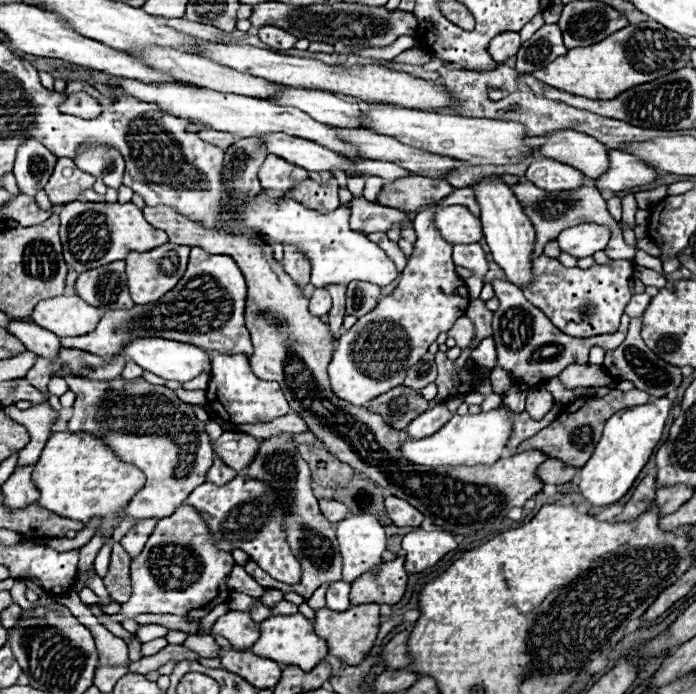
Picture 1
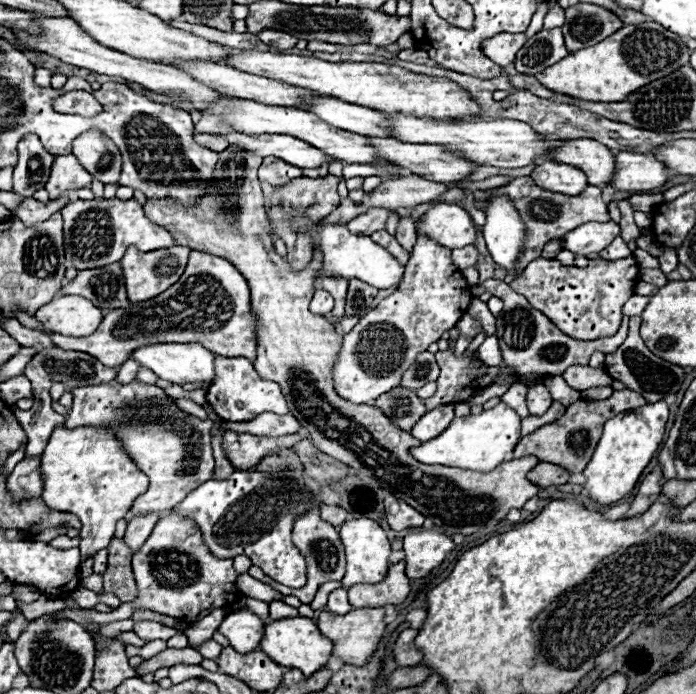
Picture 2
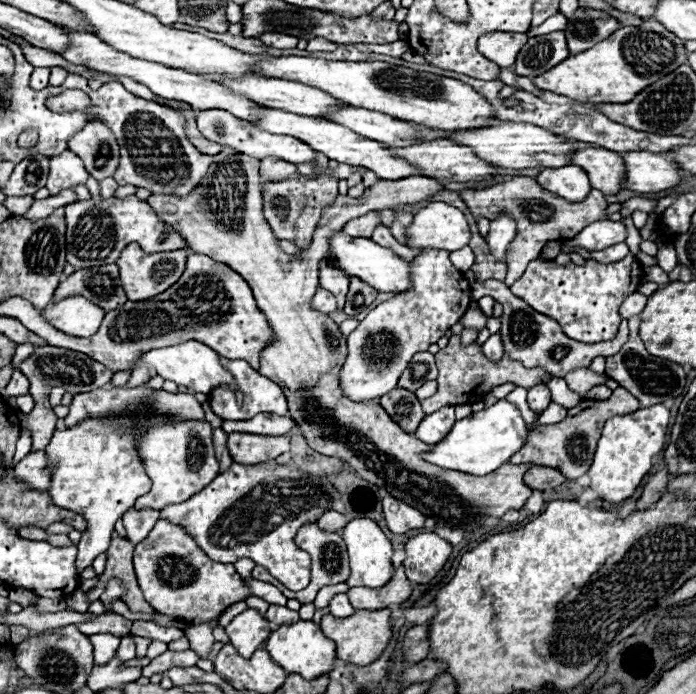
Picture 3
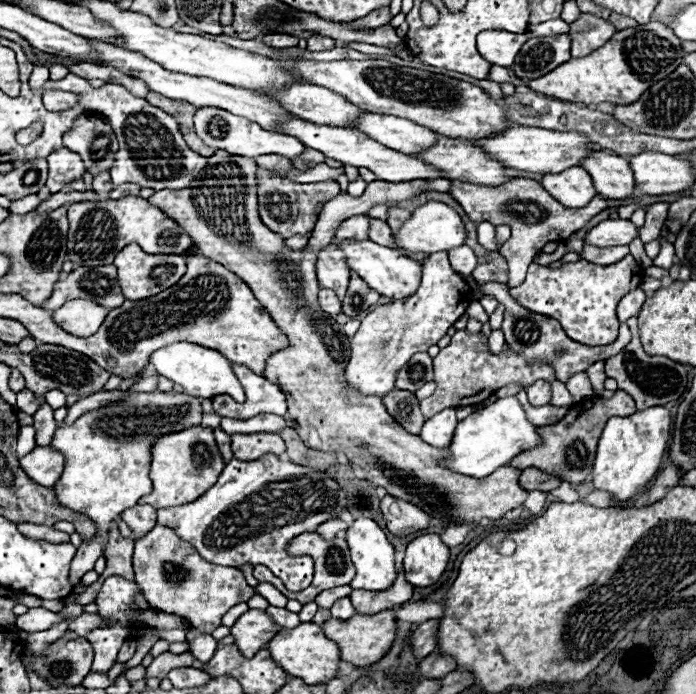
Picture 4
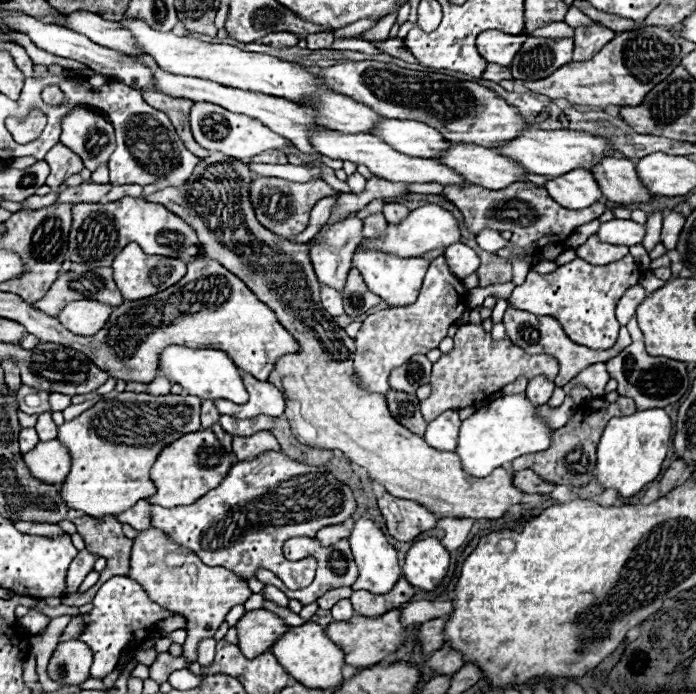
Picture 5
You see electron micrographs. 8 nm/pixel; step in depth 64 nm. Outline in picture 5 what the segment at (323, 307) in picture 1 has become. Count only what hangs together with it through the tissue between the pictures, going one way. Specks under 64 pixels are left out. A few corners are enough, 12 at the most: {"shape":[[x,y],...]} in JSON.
{"shape":[[322,286],[322,306],[332,316],[342,316],[342,294]]}

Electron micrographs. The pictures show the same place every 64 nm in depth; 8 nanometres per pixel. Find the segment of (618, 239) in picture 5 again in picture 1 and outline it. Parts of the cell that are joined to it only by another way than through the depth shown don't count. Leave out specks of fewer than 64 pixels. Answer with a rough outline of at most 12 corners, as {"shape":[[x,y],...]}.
{"shape":[[578,224],[556,238],[562,252],[586,258],[604,250],[610,230]]}

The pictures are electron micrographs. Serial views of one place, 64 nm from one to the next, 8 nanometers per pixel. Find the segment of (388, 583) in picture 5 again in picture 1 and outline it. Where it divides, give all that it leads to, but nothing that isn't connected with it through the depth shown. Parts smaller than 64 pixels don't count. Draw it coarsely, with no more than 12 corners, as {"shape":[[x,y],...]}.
{"shape":[[374,514],[336,524],[342,576],[382,562],[386,534]]}

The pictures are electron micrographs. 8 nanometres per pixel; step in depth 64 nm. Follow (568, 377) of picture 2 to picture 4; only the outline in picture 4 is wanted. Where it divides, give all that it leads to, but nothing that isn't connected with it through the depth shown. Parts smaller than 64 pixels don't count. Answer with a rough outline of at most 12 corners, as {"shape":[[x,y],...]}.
{"shape":[[586,372],[570,376],[566,386],[576,402],[594,394]]}

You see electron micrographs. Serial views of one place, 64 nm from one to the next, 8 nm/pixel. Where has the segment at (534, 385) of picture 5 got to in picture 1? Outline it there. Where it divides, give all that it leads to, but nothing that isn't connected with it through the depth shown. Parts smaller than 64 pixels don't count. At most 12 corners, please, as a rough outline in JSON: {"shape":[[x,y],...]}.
{"shape":[[544,386],[532,388],[526,412],[542,420],[554,406],[552,394]]}

